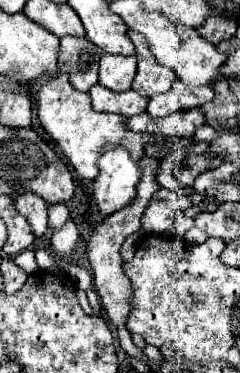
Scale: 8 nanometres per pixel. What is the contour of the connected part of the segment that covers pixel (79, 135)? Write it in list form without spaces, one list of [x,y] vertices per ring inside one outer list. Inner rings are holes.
[[[65,74],[53,76],[41,90],[39,90],[39,100],[37,100],[37,112],[39,112],[39,122],[45,128],[45,132],[57,142],[73,170],[87,180],[93,180],[99,174],[97,160],[99,157],[115,148],[123,146],[129,150],[131,158],[143,158],[145,148],[155,142],[155,136],[151,134],[137,134],[127,130],[125,118],[119,114],[105,114],[105,112],[95,112],[91,108],[91,98],[87,92],[75,90]]]

